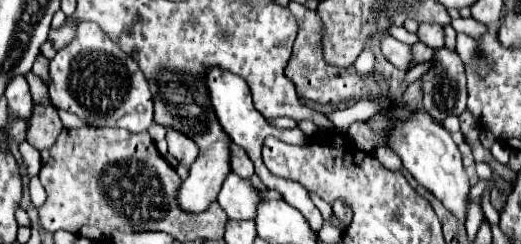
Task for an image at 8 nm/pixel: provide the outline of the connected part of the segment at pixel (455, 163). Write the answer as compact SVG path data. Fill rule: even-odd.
M415 112L405 124L399 128L393 128L393 134L389 138L389 148L399 154L403 160L403 166L411 172L411 176L427 188L457 220L465 222L467 208L471 204L469 200L469 178L465 174L465 168L461 164L461 154L457 150L457 144L451 140L451 134L435 122L427 112Z

